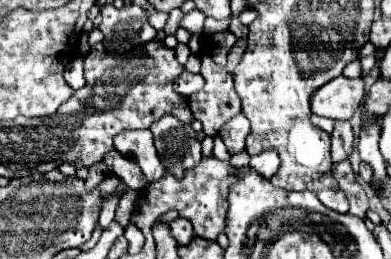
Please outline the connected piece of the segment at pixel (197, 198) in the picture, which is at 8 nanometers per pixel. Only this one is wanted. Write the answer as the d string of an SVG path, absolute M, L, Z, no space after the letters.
M203 157L197 167L187 171L185 179L179 183L173 175L163 175L157 183L151 183L149 189L143 189L139 199L135 201L135 211L131 213L133 221L141 229L151 229L157 217L163 213L177 209L181 217L191 219L195 235L205 239L217 239L217 235L225 229L225 213L227 213L227 191L233 179L233 167L215 157Z

